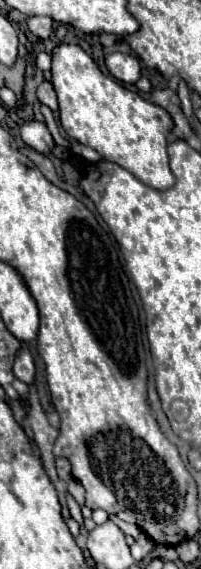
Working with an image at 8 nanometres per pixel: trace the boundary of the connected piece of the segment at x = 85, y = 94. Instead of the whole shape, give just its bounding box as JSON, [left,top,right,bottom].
[51,44,175,190]

